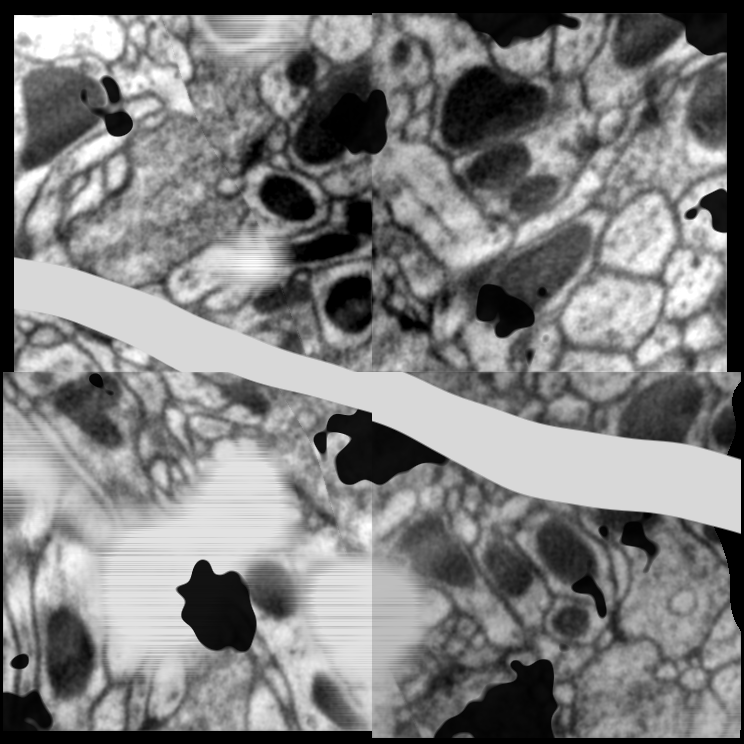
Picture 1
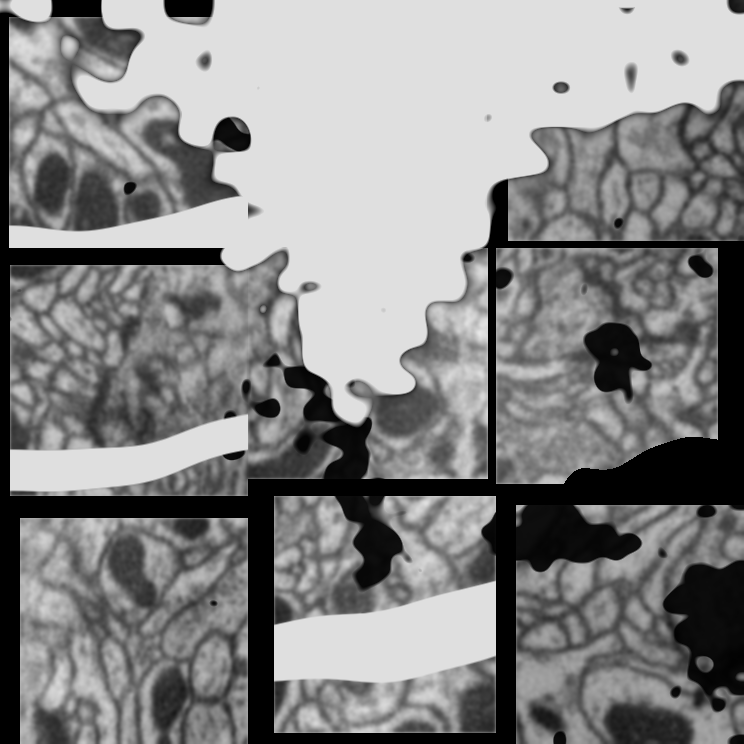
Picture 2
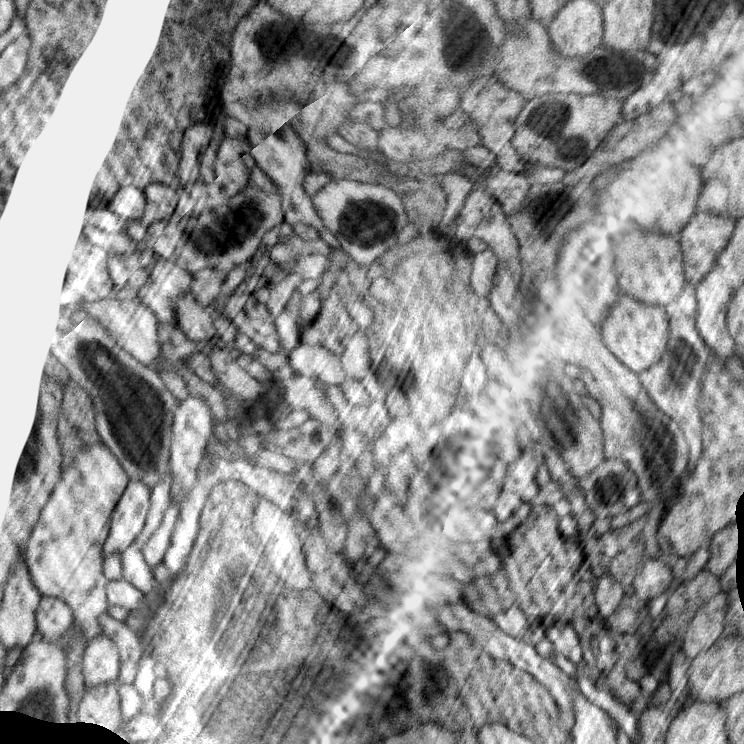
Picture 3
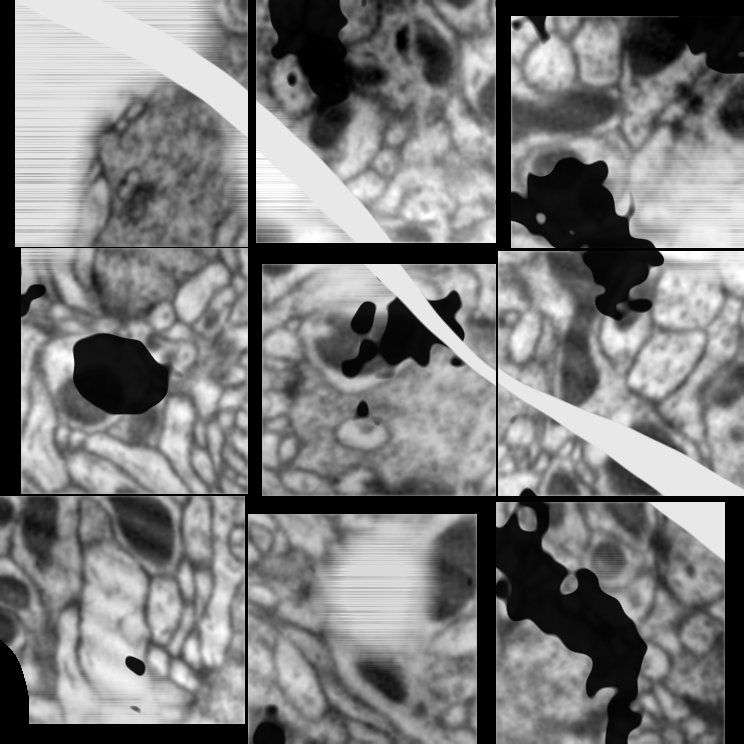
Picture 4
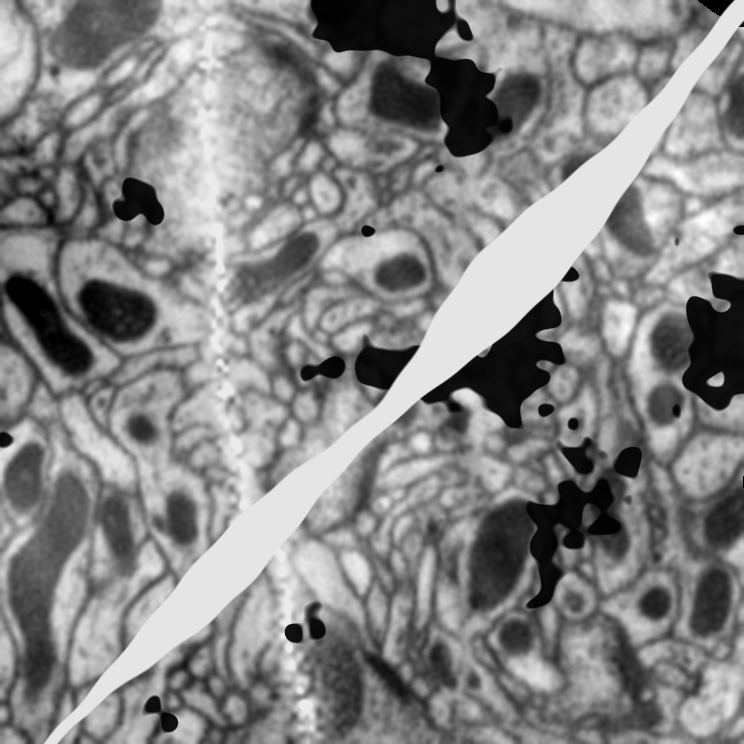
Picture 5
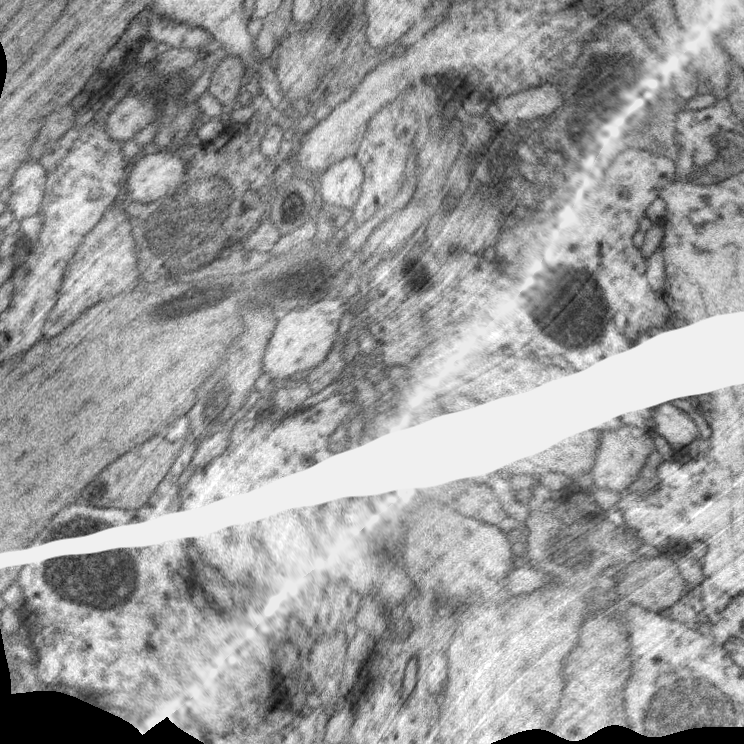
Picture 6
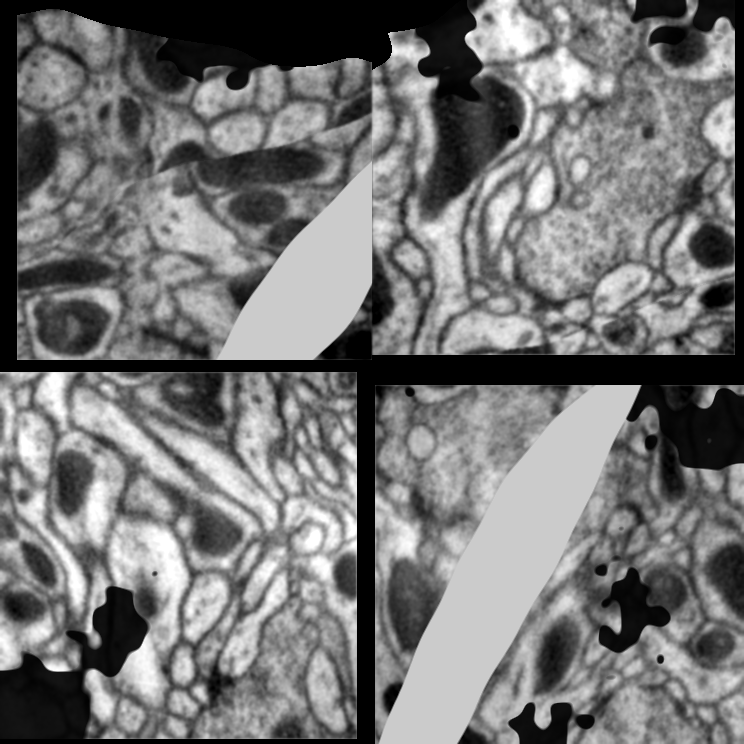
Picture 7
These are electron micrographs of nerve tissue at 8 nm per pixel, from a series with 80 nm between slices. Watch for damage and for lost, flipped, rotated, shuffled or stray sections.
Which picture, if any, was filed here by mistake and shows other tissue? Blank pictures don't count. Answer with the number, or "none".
6

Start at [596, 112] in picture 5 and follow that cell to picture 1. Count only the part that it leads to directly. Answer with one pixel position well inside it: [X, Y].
[526, 47]

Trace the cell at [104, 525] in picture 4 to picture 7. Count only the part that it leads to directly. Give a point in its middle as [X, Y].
[148, 500]

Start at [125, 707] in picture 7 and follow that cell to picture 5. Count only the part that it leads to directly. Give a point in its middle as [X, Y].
[100, 714]

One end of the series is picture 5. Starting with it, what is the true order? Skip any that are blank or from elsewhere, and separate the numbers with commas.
5, 2, 3, 4, 7, 1

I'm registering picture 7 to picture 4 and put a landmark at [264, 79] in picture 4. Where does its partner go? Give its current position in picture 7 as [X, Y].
[705, 130]

